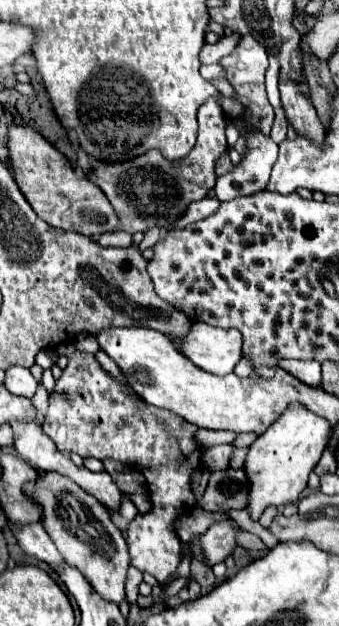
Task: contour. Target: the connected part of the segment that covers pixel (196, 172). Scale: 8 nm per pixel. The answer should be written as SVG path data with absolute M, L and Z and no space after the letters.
M210 97L198 109L198 125L200 129L196 147L190 155L186 155L180 161L168 161L158 149L150 149L144 155L118 163L90 159L90 171L86 173L86 177L106 193L126 233L146 233L152 227L166 231L174 221L178 221L186 213L190 203L204 199L208 191L214 189L216 161L228 149L224 135L228 121L216 97Z

